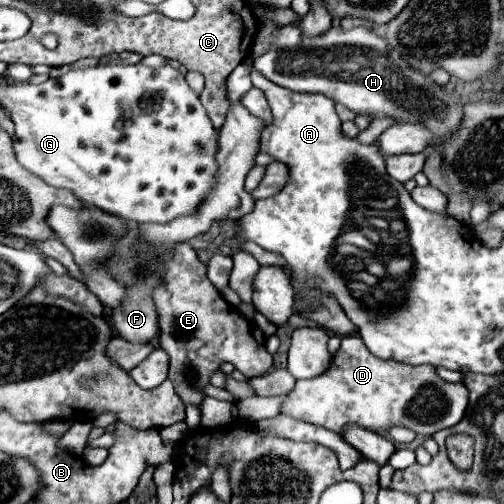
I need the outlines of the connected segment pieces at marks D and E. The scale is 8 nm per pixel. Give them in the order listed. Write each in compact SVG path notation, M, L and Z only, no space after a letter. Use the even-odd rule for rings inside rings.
M345 336L331 366L317 378L297 380L281 412L333 432L341 432L345 424L357 422L373 432L387 430L389 424L399 424L421 436L433 436L443 428L455 426L465 416L467 404L467 388L461 382L445 382L433 366L409 366L377 358L359 336Z
M179 244L165 260L163 284L153 292L153 298L159 312L159 344L169 354L167 378L185 404L201 404L201 390L209 384L211 372L217 370L221 362L231 362L247 378L271 370L273 356L265 350L263 332L259 332L257 338L253 322L245 320L221 298L219 290L207 280L205 264L199 262L189 244Z

